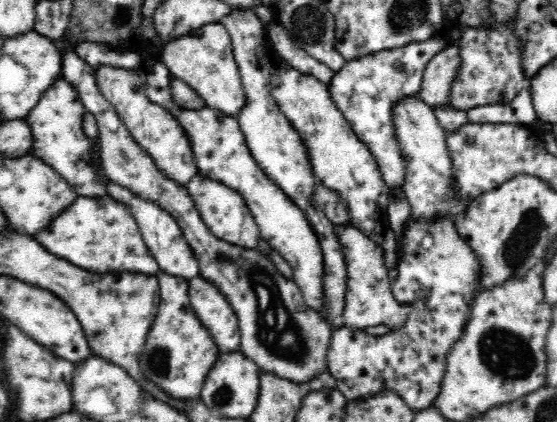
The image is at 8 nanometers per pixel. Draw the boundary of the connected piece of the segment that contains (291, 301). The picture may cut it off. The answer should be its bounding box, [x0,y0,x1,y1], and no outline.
[61,53,333,385]

